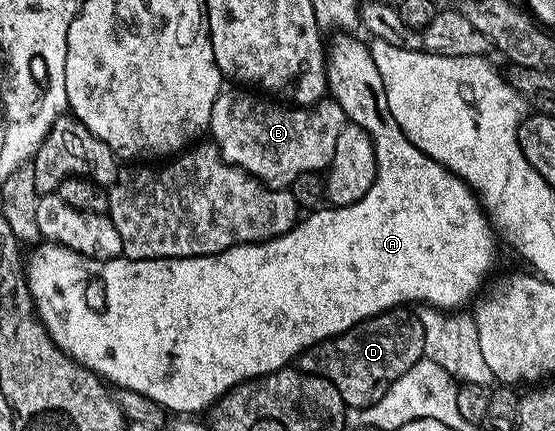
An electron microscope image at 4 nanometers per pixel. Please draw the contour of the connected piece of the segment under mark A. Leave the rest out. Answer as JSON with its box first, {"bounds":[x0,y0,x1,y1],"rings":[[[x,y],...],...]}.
{"bounds":[23,34,499,414],"rings":[[[353,34],[336,36],[339,37],[327,48],[325,65],[327,92],[345,111],[346,121],[359,125],[371,138],[373,154],[377,157],[377,173],[371,190],[367,190],[367,194],[363,194],[363,198],[359,198],[359,202],[354,204],[348,204],[342,208],[321,206],[310,211],[306,215],[309,216],[306,220],[305,217],[298,219],[292,230],[283,233],[282,236],[263,240],[259,244],[232,244],[226,252],[216,252],[206,256],[128,260],[126,256],[119,255],[114,260],[92,260],[62,244],[38,243],[36,245],[38,248],[30,256],[28,253],[24,261],[23,279],[29,288],[37,317],[41,319],[47,334],[53,339],[55,346],[59,346],[59,350],[63,350],[65,355],[82,364],[84,368],[90,368],[96,376],[100,376],[110,385],[143,394],[149,400],[161,405],[162,409],[169,411],[170,408],[173,414],[201,414],[212,408],[218,398],[225,396],[244,380],[254,380],[257,376],[266,376],[280,368],[290,367],[302,352],[322,344],[324,340],[329,340],[333,336],[341,336],[351,331],[356,324],[370,320],[380,312],[391,312],[402,306],[413,306],[409,304],[432,306],[438,310],[461,310],[466,307],[464,304],[469,299],[472,301],[482,291],[481,283],[484,282],[485,275],[493,264],[493,255],[497,252],[499,240],[489,217],[485,215],[485,209],[482,208],[477,193],[469,185],[464,184],[456,174],[448,172],[442,164],[435,162],[433,156],[423,154],[419,145],[405,136],[403,130],[399,130],[395,122],[391,93],[383,90],[385,80],[375,67],[375,62],[369,53],[369,44],[366,41],[356,40],[358,37]]]}

